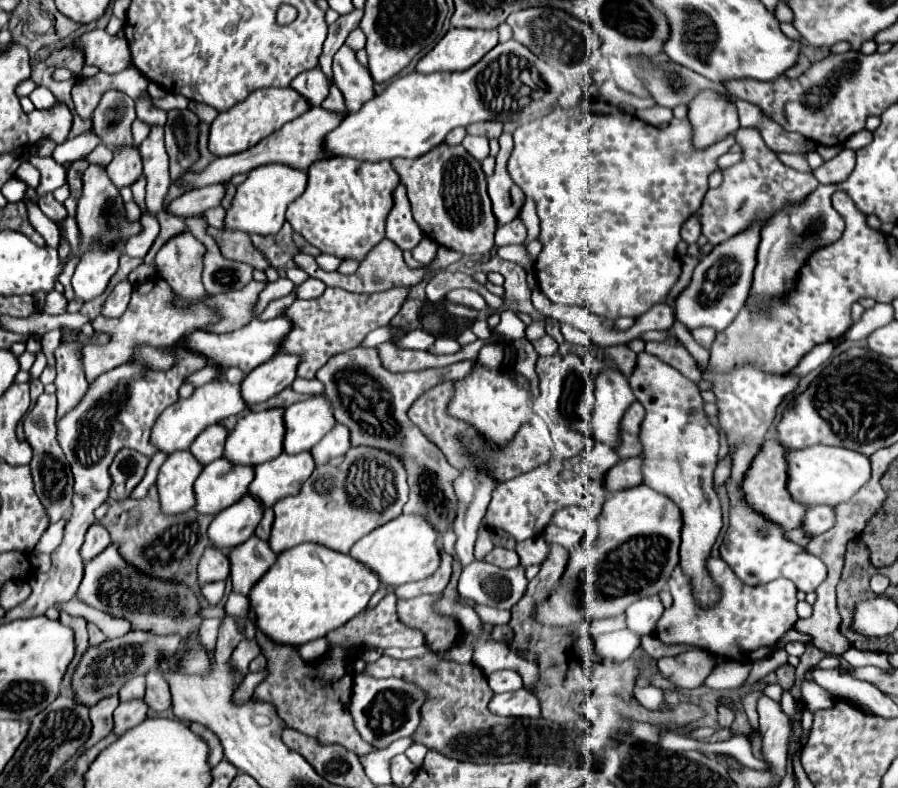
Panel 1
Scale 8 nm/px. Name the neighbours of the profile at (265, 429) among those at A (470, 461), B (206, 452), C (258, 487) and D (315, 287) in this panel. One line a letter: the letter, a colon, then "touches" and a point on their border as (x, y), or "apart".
A: apart
B: touches (224, 444)
C: touches (269, 460)
D: apart

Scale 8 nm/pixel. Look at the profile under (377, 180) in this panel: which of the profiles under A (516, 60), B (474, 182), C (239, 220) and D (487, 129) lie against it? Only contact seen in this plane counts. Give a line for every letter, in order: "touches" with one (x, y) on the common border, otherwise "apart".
A: touches (355, 159)
B: touches (396, 171)
C: touches (297, 196)
D: apart

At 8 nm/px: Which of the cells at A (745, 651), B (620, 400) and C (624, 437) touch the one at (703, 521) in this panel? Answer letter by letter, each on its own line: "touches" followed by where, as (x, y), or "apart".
A: touches (693, 586)
B: touches (631, 389)
C: touches (640, 425)

